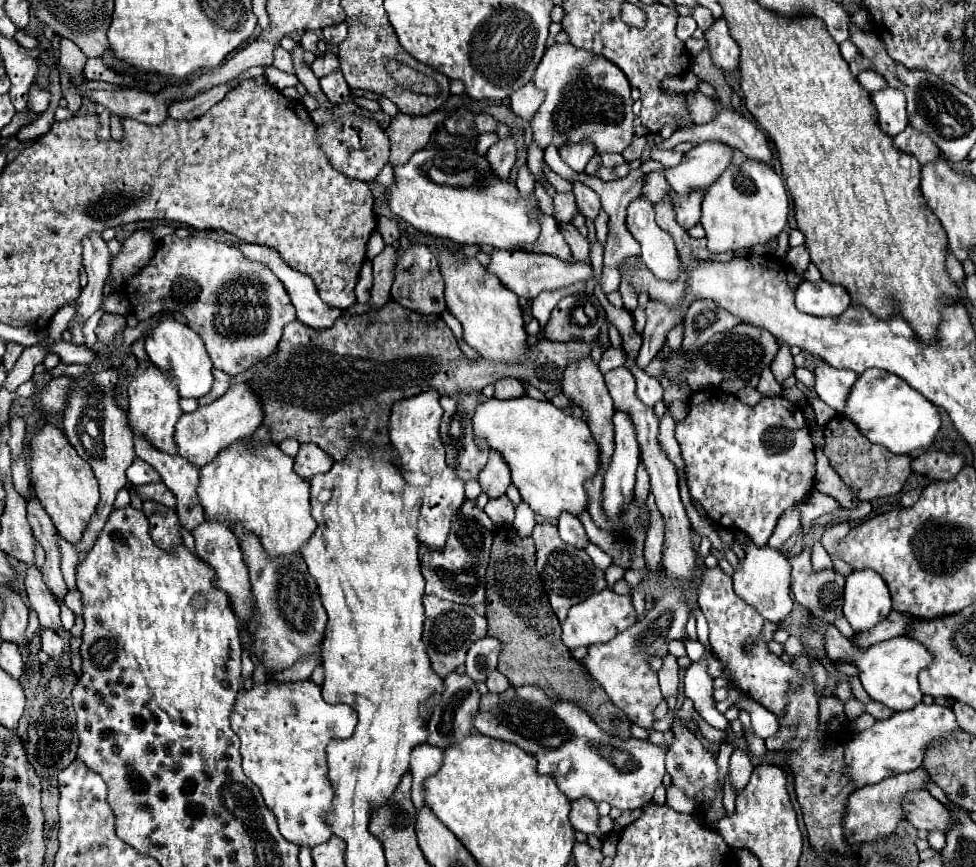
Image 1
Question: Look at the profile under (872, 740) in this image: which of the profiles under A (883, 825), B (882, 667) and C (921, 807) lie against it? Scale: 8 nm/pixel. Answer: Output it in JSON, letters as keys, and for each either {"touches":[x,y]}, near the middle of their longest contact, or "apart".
{"A":{"touches":[888,777]},"B":{"touches":[909,708]},"C":"apart"}

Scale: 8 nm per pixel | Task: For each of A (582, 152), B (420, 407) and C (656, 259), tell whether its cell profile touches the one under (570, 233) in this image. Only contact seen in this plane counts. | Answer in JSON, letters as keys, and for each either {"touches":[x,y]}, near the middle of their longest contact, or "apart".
{"A":"apart","B":"apart","C":"apart"}

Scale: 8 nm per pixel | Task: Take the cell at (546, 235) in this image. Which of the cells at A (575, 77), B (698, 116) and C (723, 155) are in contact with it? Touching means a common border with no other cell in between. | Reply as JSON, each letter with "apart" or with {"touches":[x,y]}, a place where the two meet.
{"A":"apart","B":"apart","C":"apart"}

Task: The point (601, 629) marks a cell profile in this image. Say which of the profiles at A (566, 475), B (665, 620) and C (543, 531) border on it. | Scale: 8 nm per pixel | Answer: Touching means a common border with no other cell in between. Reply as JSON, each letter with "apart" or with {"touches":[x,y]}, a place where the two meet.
{"A":"apart","B":{"touches":[615,636]},"C":{"touches":[581,601]}}

